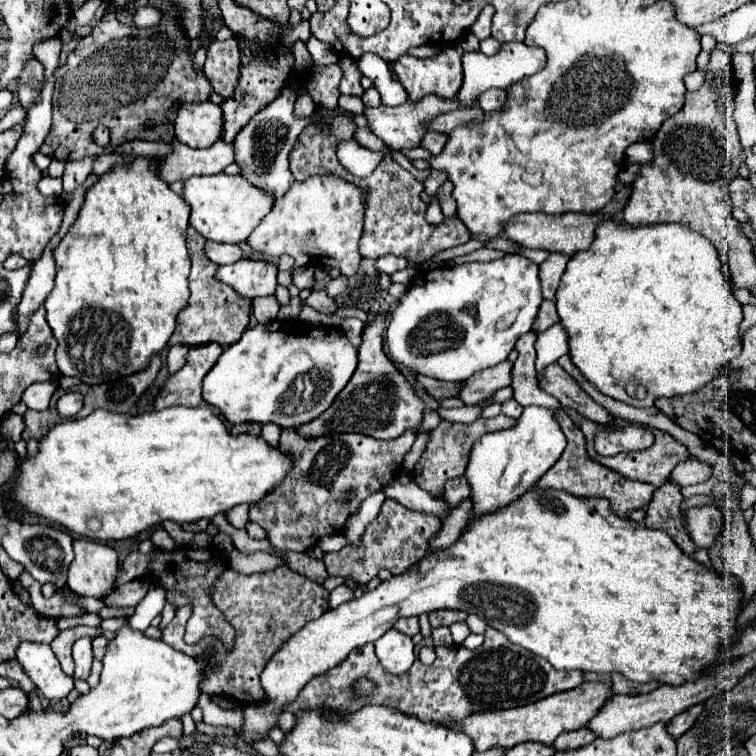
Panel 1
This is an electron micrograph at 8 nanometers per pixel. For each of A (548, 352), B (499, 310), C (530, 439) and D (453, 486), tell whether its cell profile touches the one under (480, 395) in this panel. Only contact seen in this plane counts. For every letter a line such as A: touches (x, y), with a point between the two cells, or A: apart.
A: apart
B: touches (482, 370)
C: apart
D: apart

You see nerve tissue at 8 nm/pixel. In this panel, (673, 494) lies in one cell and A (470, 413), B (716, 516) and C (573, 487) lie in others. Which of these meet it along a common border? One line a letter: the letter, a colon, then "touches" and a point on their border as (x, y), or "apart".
A: apart
B: touches (688, 533)
C: touches (651, 497)

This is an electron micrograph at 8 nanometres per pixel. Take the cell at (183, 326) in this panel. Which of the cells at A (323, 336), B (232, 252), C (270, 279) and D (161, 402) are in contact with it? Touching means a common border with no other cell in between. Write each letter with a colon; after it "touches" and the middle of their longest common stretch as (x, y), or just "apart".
A: touches (238, 339)
B: touches (207, 256)
C: touches (229, 286)
D: touches (208, 342)

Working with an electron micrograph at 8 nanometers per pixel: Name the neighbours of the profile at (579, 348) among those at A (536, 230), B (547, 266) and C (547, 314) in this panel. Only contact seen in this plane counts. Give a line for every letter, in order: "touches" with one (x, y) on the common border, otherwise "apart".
A: touches (592, 239)
B: touches (560, 278)
C: touches (556, 311)

